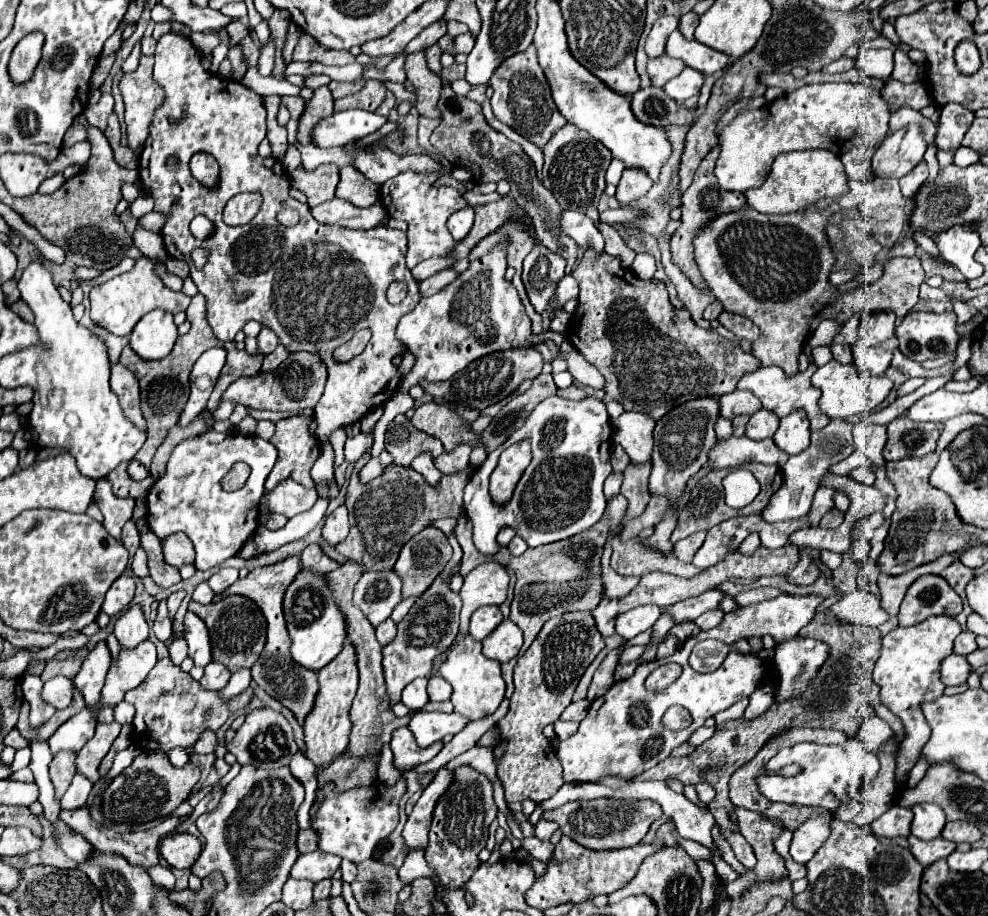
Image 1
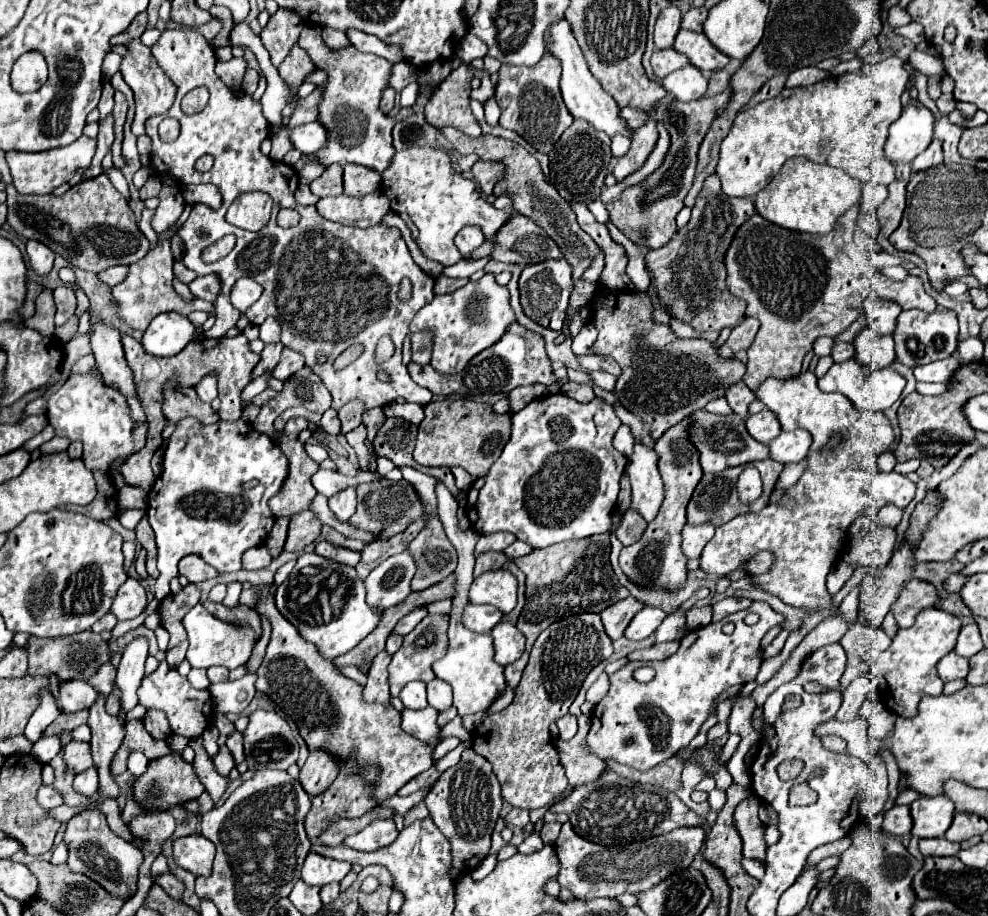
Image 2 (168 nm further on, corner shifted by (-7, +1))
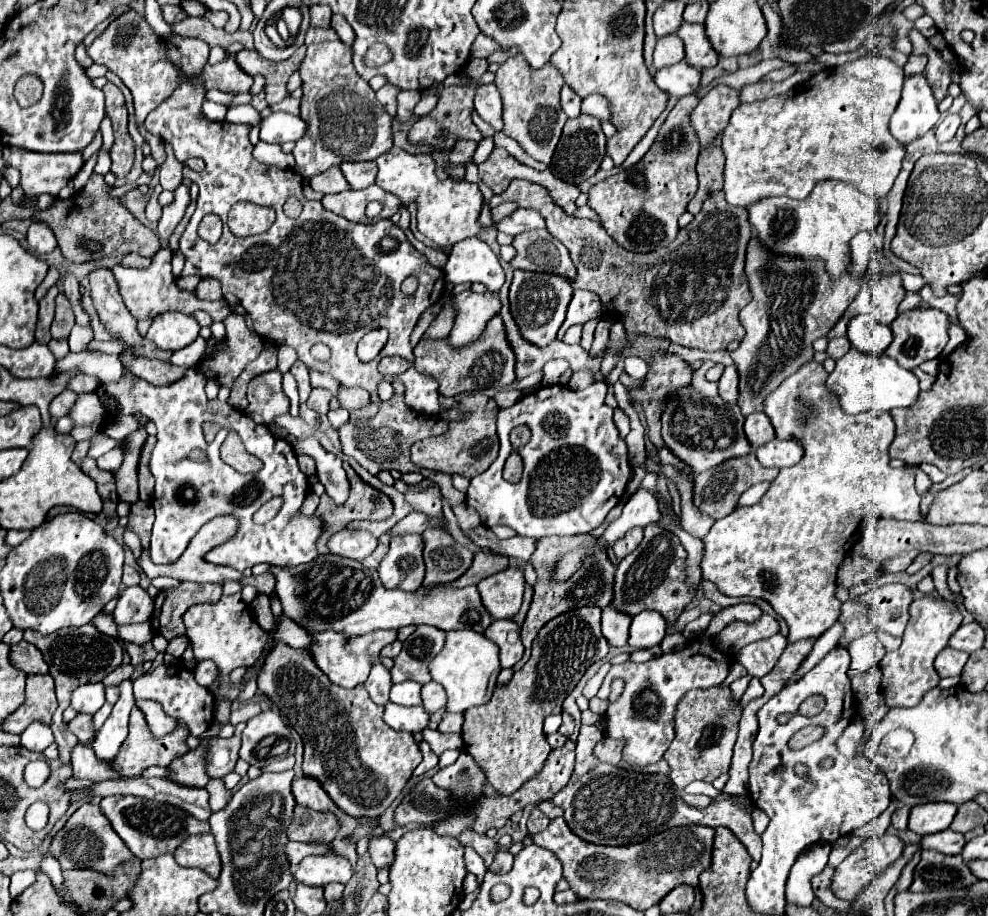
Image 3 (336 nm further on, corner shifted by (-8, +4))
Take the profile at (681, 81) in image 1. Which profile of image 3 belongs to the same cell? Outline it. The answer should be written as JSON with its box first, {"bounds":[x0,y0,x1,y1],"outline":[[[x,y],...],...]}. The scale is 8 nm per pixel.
{"bounds":[653,61,701,97],"outline":[[[679,61],[675,65],[659,69],[653,75],[653,79],[655,79],[657,87],[663,89],[665,93],[675,95],[675,97],[683,97],[683,95],[691,95],[697,91],[701,73],[695,67],[687,65],[685,61]]]}

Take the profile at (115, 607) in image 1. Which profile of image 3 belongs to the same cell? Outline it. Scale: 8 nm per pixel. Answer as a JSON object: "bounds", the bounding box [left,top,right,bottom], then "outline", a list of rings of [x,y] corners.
{"bounds":[113,585,153,625],"outline":[[[139,585],[125,587],[113,611],[113,621],[117,625],[143,623],[151,619],[151,613],[153,613],[153,599],[149,597],[149,593]]]}

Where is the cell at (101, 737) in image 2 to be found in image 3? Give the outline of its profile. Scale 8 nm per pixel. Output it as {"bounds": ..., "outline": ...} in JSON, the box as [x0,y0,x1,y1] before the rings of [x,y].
{"bounds":[101,795,209,859],"outline":[[[111,795],[111,797],[103,797],[101,801],[101,809],[107,815],[107,819],[111,821],[115,833],[125,841],[125,845],[129,847],[129,851],[143,859],[151,859],[163,853],[175,853],[175,849],[191,835],[199,835],[199,833],[207,833],[209,831],[209,823],[207,821],[199,821],[193,815],[189,815],[187,811],[167,805],[167,803],[157,803],[151,799],[141,799],[141,797],[127,797],[127,795]]]}

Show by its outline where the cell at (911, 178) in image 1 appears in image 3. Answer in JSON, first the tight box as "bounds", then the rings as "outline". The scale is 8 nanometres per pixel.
{"bounds":[935,113,961,143],"outline":[[[957,113],[947,115],[947,117],[937,125],[937,129],[935,129],[937,141],[939,141],[939,143],[945,143],[945,141],[953,139],[953,137],[955,137],[955,131],[959,129],[959,125],[961,125],[961,117],[959,117]]]}

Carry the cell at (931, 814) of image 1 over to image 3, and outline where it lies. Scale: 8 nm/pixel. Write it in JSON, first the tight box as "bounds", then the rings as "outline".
{"bounds":[909,803,957,835],"outline":[[[951,803],[917,805],[911,809],[909,829],[919,835],[931,835],[931,833],[943,831],[951,825],[955,813],[957,813],[957,807]]]}

